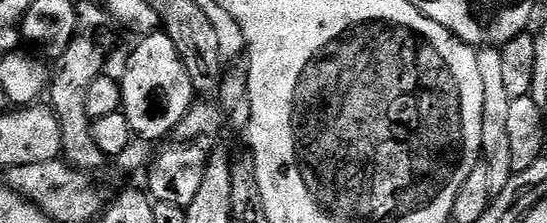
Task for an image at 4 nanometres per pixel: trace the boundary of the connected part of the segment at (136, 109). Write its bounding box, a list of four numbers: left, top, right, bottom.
[120,32,195,142]

